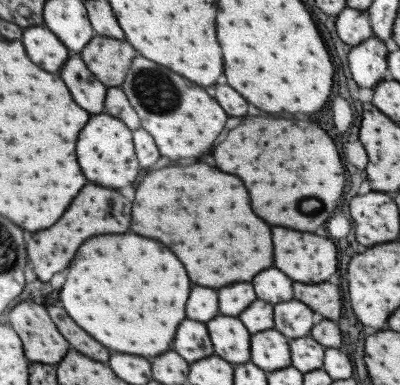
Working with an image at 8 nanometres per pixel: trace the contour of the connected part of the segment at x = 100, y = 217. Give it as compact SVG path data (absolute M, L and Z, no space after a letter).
M87 184L83 190L73 198L69 208L63 212L63 216L49 228L33 232L27 240L27 258L33 266L33 272L37 274L37 280L47 282L53 274L61 272L69 262L75 250L83 240L97 234L121 234L129 228L129 208L131 202L123 198L119 192Z

